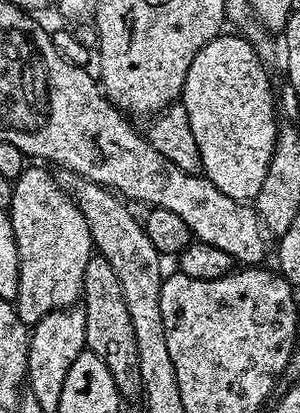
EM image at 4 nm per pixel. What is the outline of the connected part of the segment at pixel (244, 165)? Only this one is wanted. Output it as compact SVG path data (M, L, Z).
M221 33L210 40L205 47L190 61L190 69L186 73L186 85L182 101L186 105L186 114L190 116L190 130L194 132L194 142L198 145L198 153L202 153L202 169L204 178L209 179L226 197L234 197L241 201L254 201L258 197L258 189L262 189L262 180L266 178L266 169L270 169L270 161L276 144L276 133L278 130L278 118L276 119L276 99L272 96L272 83L268 80L268 71L265 60L258 57L258 53L244 40L239 33Z

